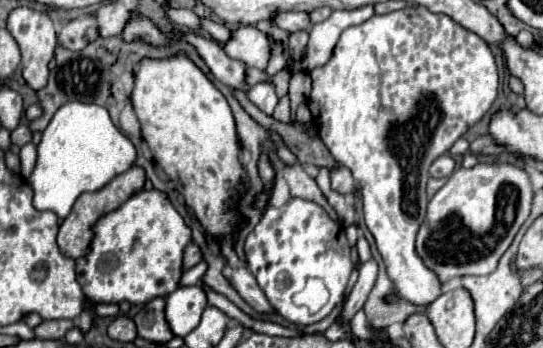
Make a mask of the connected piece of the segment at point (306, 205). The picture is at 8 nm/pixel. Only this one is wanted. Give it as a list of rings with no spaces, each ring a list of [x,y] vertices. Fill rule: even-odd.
[[[291,198],[281,208],[269,206],[261,222],[247,236],[245,254],[249,270],[257,278],[275,312],[297,326],[309,326],[323,320],[343,298],[353,270],[351,250],[343,226],[331,220],[319,204],[303,198]],[[309,276],[321,278],[329,288],[329,302],[317,314],[309,314],[307,308],[293,304],[293,294],[299,292],[297,288],[305,286]]]

